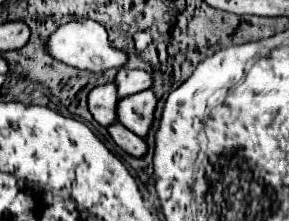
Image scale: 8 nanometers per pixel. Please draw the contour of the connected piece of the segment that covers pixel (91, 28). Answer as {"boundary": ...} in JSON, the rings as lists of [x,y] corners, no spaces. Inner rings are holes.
{"boundary":[[[71,21],[71,23],[65,23],[61,25],[49,39],[47,43],[47,49],[49,53],[67,63],[67,65],[73,65],[77,69],[87,69],[87,71],[107,71],[107,69],[119,69],[127,63],[127,53],[121,51],[121,49],[115,49],[109,45],[107,41],[107,31],[103,25],[95,23],[95,21]]]}

